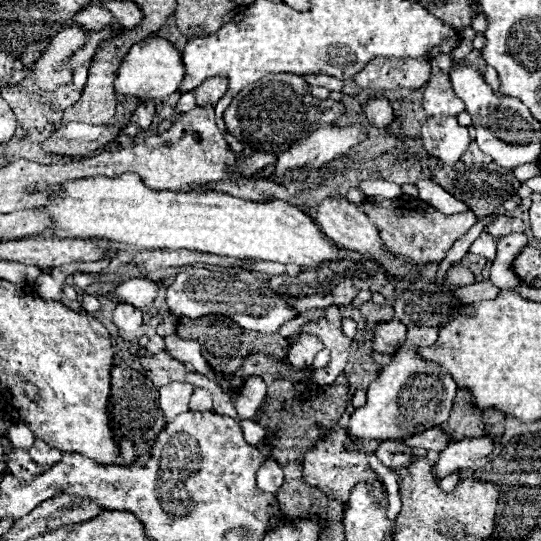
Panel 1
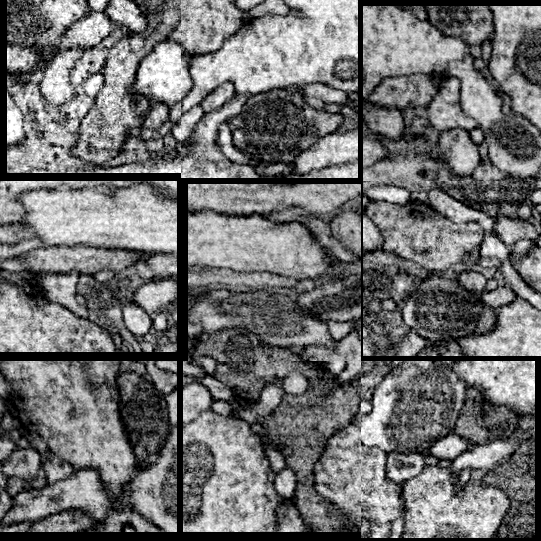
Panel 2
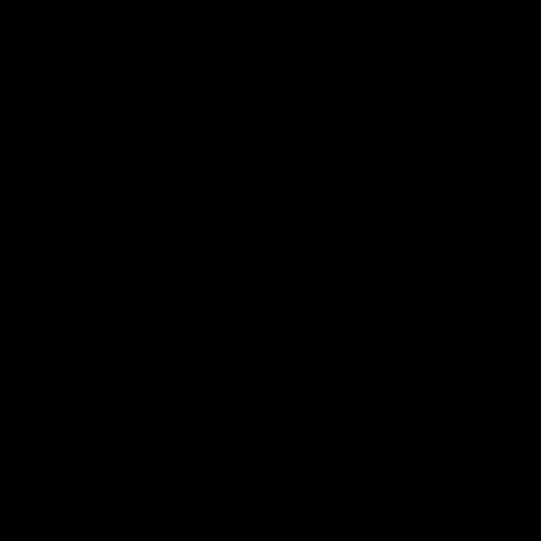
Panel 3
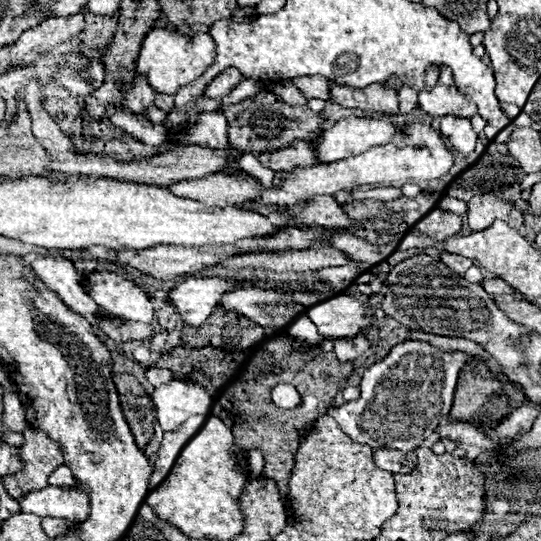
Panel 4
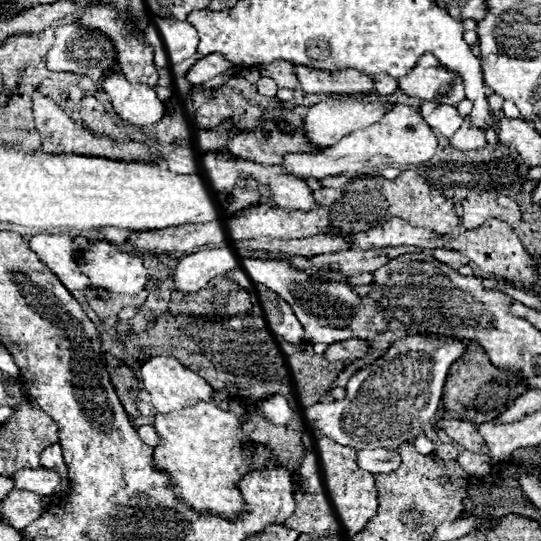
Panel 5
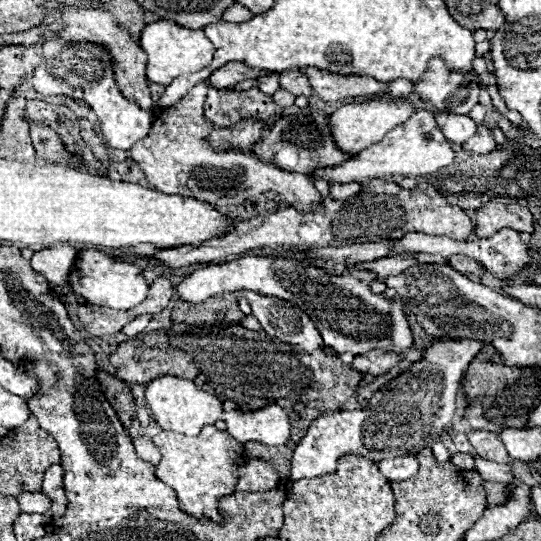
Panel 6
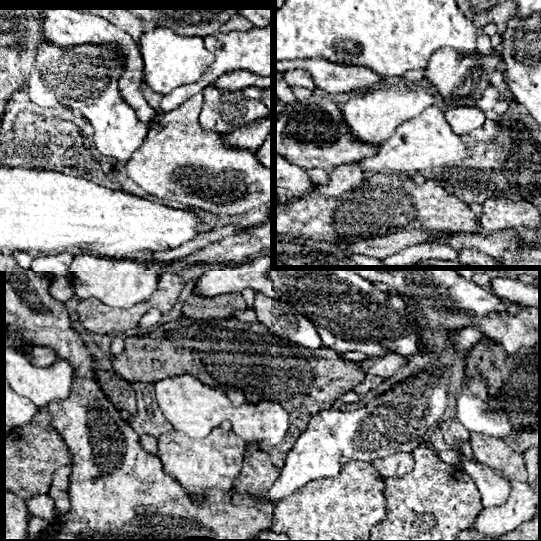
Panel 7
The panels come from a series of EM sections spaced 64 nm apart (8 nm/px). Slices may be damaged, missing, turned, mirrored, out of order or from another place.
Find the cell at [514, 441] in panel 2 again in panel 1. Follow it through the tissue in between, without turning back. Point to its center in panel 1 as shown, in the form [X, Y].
[462, 454]

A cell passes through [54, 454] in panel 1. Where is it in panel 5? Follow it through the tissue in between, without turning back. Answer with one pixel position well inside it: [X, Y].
[52, 458]

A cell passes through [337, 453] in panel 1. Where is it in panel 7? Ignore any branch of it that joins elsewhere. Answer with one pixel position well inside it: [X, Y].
[340, 513]

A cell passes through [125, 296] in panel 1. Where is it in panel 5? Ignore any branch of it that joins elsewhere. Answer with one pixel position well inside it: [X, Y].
[329, 311]

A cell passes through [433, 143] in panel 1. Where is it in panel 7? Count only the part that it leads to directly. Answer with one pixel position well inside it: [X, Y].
[463, 120]

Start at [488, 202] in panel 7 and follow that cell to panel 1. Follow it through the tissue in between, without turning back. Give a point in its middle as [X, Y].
[499, 227]

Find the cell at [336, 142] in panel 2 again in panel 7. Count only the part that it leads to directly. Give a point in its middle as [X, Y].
[373, 117]

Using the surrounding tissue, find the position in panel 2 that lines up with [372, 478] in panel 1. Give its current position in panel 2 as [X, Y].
[379, 487]

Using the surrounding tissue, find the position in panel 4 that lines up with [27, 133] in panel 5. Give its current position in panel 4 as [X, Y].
[28, 153]

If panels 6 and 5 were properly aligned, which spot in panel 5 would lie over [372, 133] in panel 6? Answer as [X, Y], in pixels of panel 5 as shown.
[356, 125]

